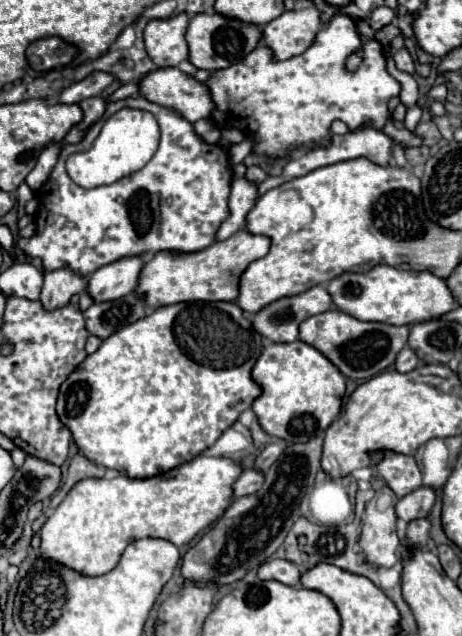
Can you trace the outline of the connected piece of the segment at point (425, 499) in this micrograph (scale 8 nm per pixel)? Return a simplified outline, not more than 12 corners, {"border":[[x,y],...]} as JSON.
{"border":[[417,488],[403,496],[397,518],[409,522],[429,516],[435,492]]}

